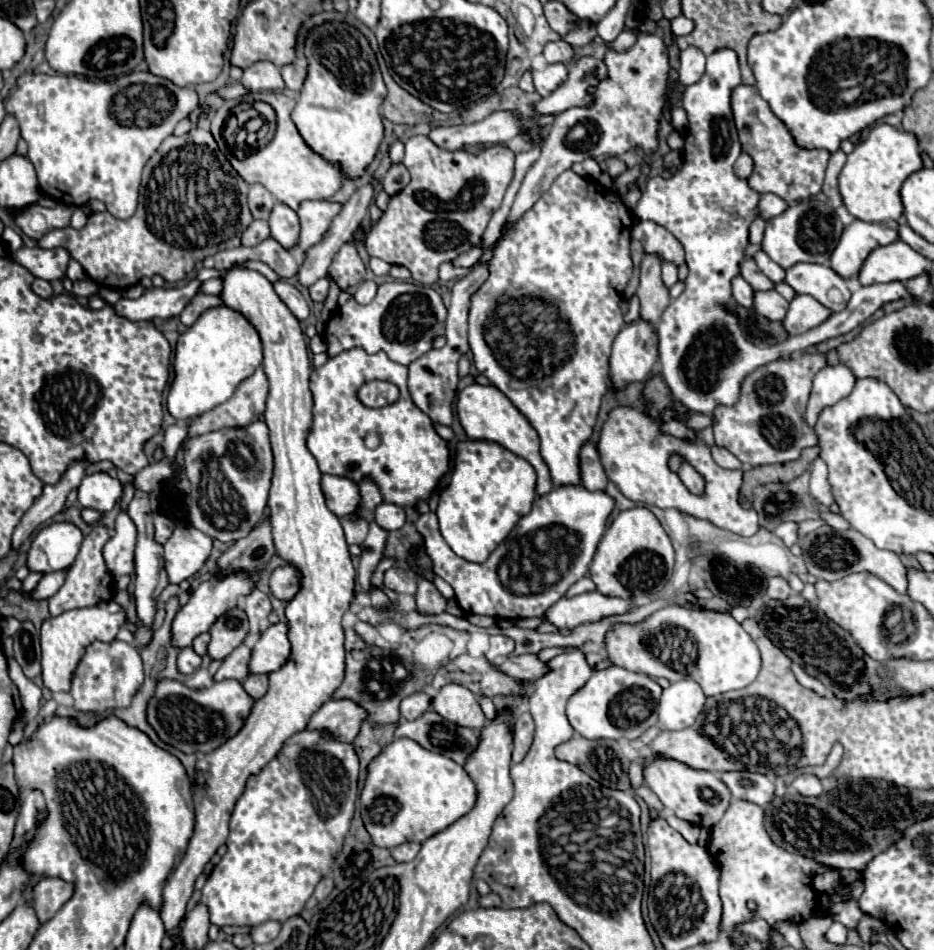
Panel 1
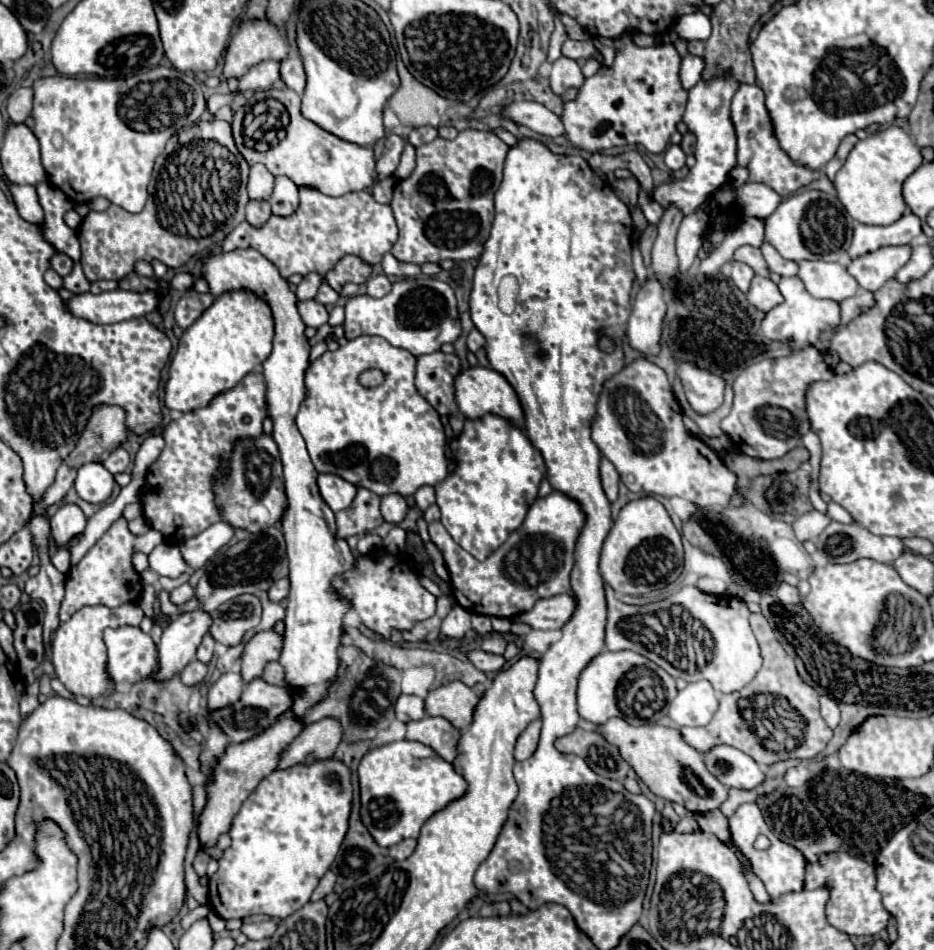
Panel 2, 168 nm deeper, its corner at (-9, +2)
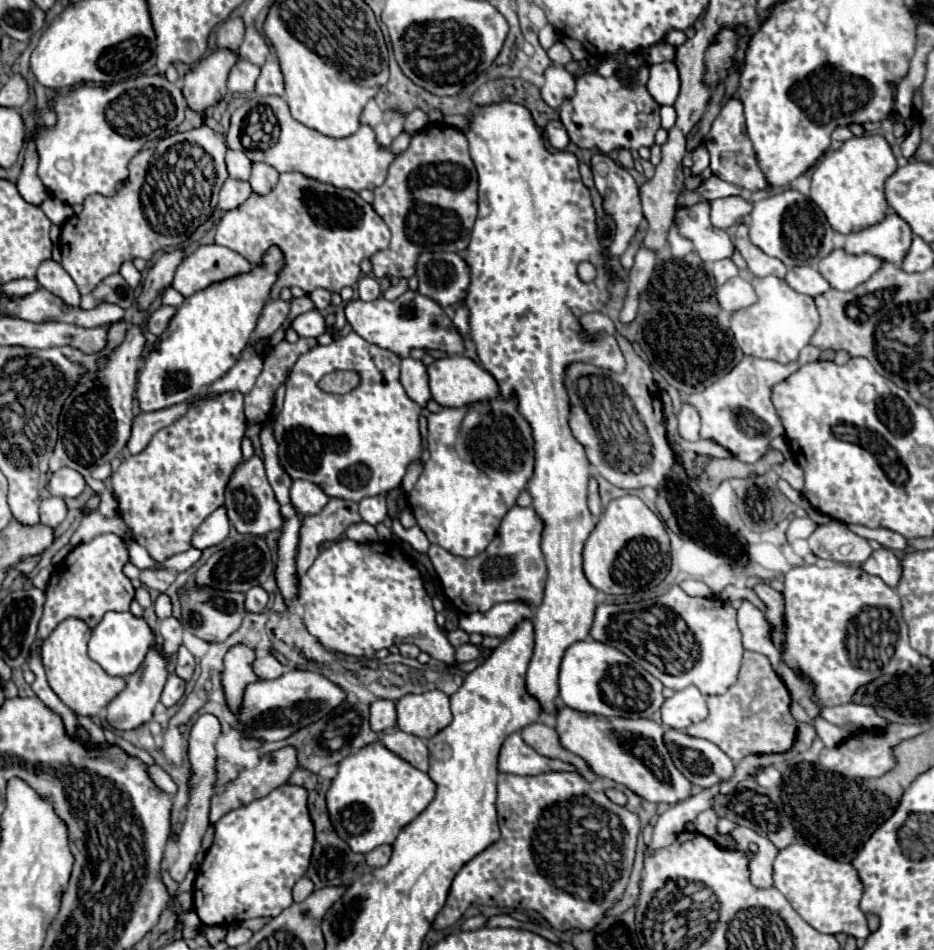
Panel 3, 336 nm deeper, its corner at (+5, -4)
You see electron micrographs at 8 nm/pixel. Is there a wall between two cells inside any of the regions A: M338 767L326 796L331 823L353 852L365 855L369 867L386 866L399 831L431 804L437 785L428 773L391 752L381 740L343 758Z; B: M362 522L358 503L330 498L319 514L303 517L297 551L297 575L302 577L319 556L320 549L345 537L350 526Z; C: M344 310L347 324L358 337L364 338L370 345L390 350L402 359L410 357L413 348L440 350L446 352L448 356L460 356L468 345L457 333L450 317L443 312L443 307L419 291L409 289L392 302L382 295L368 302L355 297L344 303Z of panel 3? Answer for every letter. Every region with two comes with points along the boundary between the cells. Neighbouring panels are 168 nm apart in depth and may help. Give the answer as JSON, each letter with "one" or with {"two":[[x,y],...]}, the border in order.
{"A":{"two":[[391,845],[378,845],[364,854]]},"B":"one","C":"one"}

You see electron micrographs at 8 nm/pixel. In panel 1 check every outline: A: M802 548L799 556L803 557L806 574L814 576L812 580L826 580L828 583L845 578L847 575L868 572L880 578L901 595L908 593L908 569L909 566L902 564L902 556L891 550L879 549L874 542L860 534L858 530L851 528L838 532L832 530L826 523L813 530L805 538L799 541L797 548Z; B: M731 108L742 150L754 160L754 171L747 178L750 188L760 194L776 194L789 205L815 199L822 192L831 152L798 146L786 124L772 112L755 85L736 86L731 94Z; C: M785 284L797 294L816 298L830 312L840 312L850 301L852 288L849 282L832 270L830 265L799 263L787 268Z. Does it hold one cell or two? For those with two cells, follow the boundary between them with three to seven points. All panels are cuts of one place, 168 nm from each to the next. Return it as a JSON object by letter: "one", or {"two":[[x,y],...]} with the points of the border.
{"A":"one","B":"one","C":"one"}

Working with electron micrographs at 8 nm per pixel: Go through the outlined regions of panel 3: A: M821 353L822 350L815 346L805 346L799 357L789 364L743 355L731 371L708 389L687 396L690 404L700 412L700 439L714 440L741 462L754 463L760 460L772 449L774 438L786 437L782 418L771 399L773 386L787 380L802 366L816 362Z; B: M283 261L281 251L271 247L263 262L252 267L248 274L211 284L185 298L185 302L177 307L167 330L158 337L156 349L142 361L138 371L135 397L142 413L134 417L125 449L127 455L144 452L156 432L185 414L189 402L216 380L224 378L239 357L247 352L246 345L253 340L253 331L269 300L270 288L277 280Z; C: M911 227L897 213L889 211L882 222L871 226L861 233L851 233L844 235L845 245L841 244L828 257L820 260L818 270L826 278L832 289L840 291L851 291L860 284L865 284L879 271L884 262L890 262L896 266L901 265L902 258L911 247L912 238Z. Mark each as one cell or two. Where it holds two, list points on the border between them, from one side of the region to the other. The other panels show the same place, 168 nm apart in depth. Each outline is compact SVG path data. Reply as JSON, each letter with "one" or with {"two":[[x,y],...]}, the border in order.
{"A":"one","B":{"two":[[188,402],[185,401],[180,404],[170,405],[167,408],[142,412]]},"C":{"two":[[840,246],[845,252],[853,254],[870,253],[884,261]]}}

